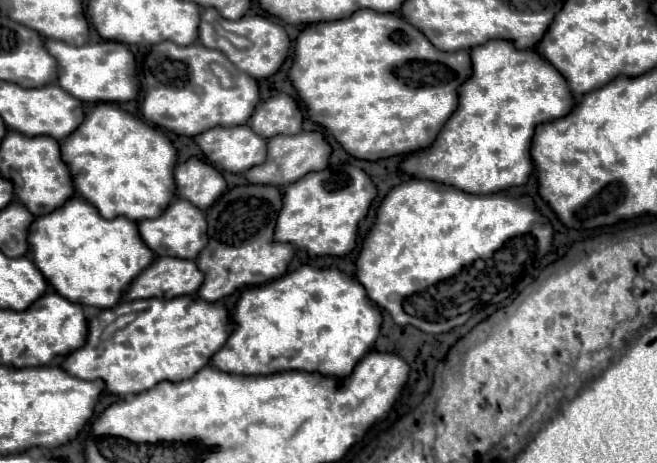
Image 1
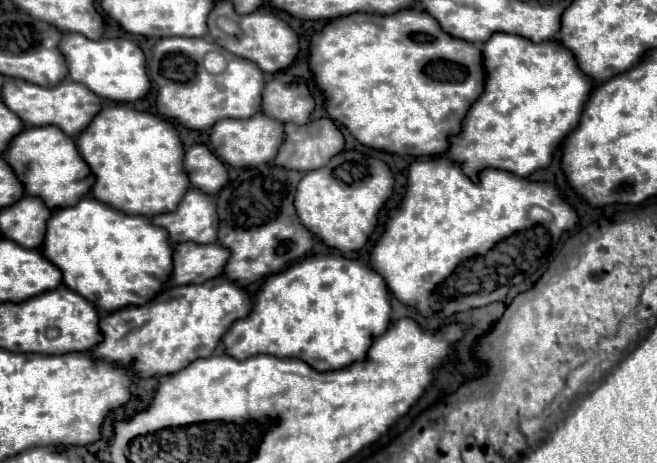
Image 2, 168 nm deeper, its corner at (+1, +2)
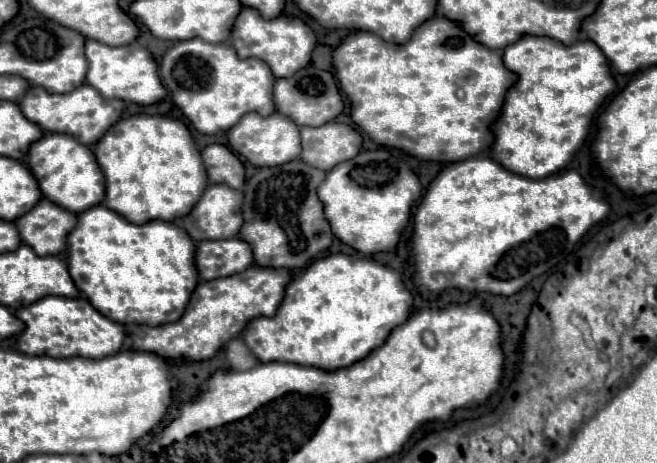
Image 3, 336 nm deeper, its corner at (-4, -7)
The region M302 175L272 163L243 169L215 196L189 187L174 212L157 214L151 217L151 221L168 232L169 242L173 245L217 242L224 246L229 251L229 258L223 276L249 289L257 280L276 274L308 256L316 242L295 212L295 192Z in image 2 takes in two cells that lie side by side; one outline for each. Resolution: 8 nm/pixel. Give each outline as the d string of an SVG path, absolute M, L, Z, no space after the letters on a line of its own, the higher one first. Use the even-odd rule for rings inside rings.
M272 163L241 170L240 174L224 185L214 196L219 217L217 243L229 251L229 258L224 265L223 276L250 288L251 284L265 277L276 274L289 267L291 263L308 256L316 239L311 232L300 223L295 212L295 192L303 173L292 169L278 168Z
M189 187L174 212L157 214L151 221L168 232L173 245L182 242L213 244L217 242L219 217L214 196Z

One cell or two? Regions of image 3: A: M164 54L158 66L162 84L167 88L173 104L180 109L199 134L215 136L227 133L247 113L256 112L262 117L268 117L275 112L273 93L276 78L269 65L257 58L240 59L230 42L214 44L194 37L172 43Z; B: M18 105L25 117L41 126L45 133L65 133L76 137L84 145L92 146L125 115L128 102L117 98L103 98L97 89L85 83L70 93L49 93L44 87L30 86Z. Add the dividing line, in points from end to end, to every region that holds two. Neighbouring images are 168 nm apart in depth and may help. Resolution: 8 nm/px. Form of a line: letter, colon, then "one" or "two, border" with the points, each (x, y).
A: one
B: one

